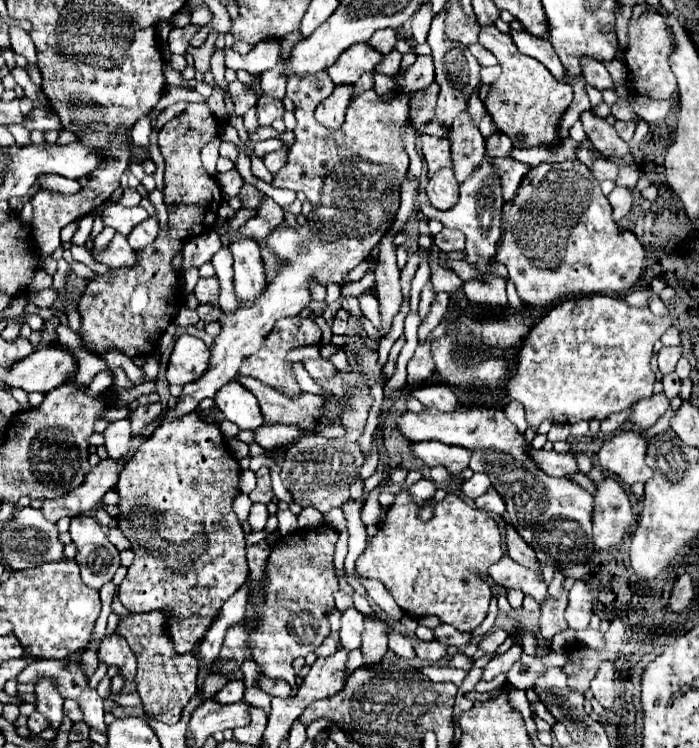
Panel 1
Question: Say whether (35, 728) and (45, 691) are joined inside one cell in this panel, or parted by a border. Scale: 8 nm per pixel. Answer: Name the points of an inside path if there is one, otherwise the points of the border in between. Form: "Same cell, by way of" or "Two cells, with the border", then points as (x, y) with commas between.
Two cells, with the border (36, 710), (40, 712), (40, 714), (42, 714), (44, 718), (48, 719), (49, 726)

